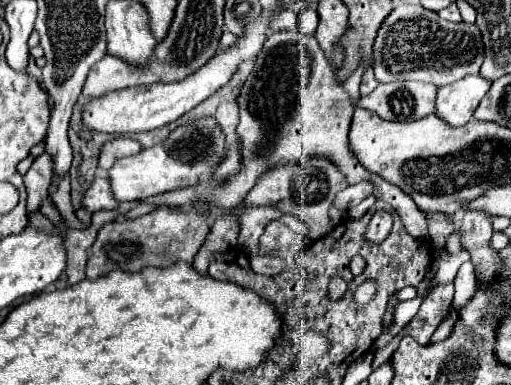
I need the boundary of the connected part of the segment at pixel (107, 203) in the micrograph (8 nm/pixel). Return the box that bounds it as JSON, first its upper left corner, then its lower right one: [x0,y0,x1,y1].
[83,176,119,212]

